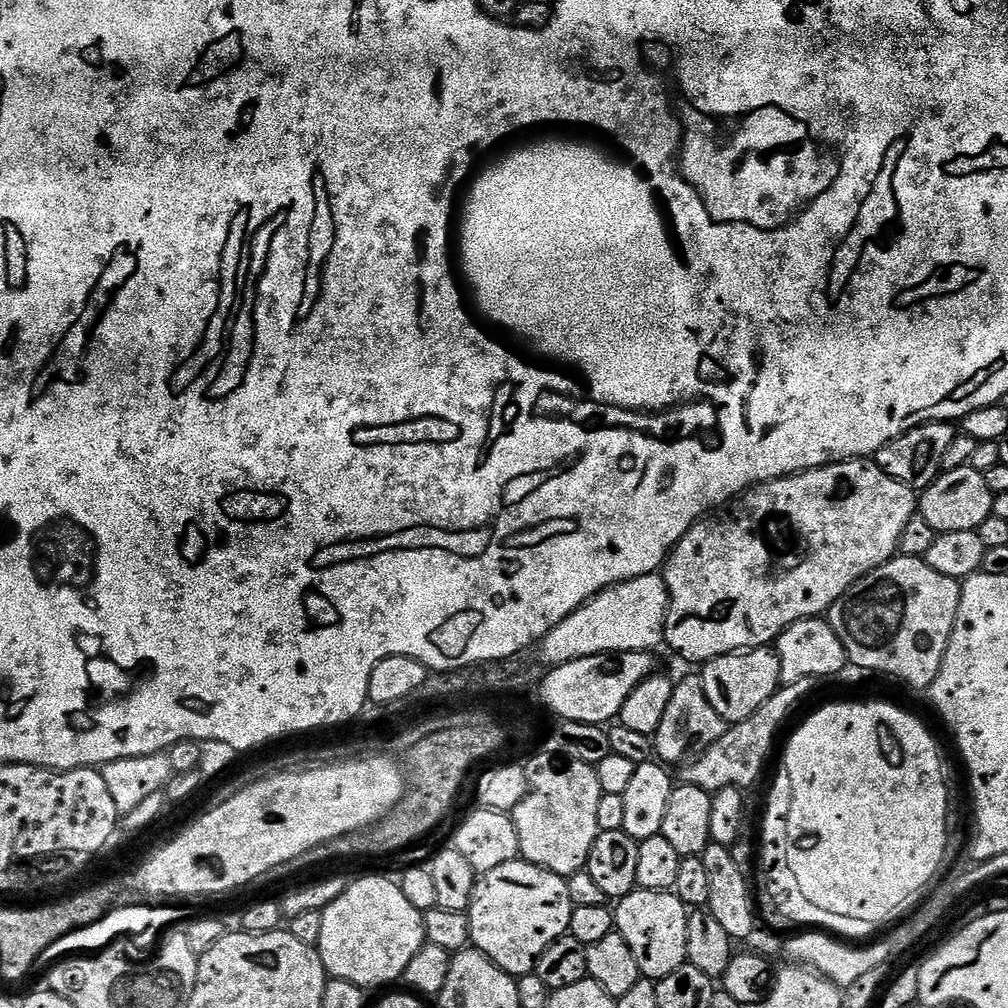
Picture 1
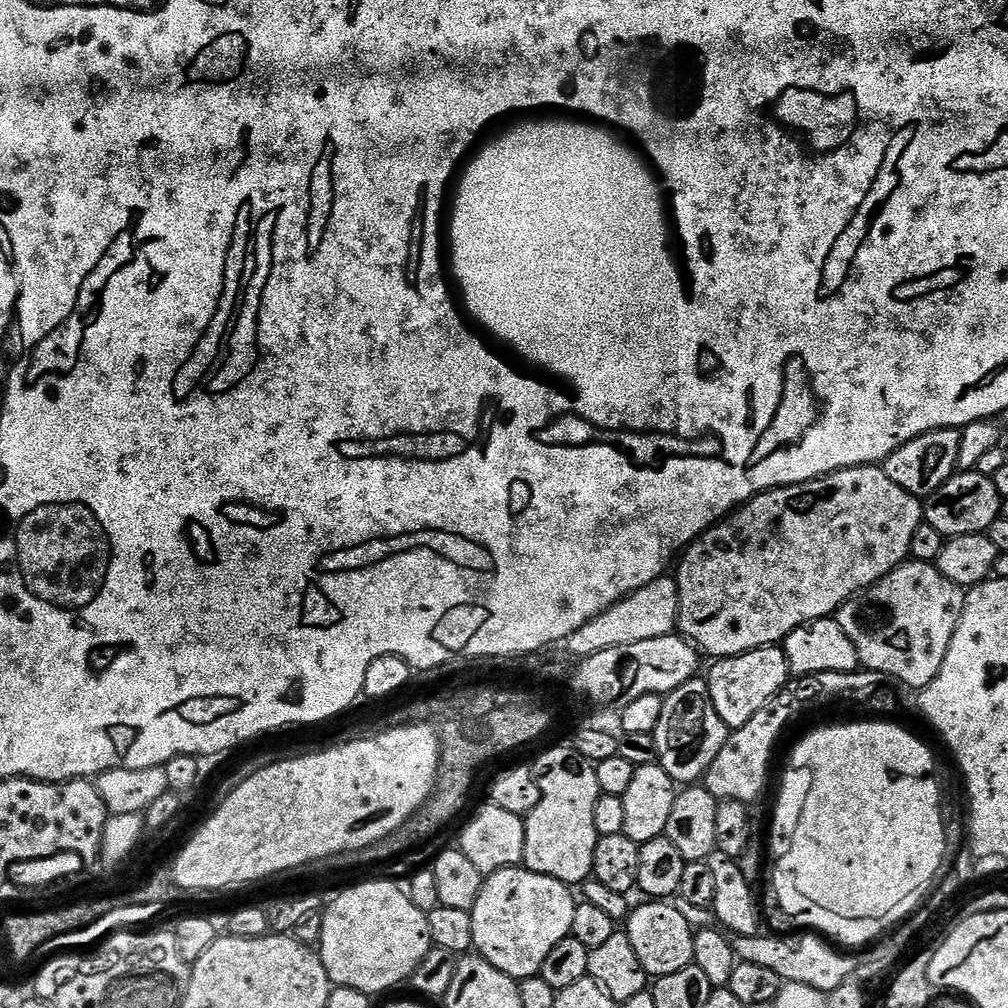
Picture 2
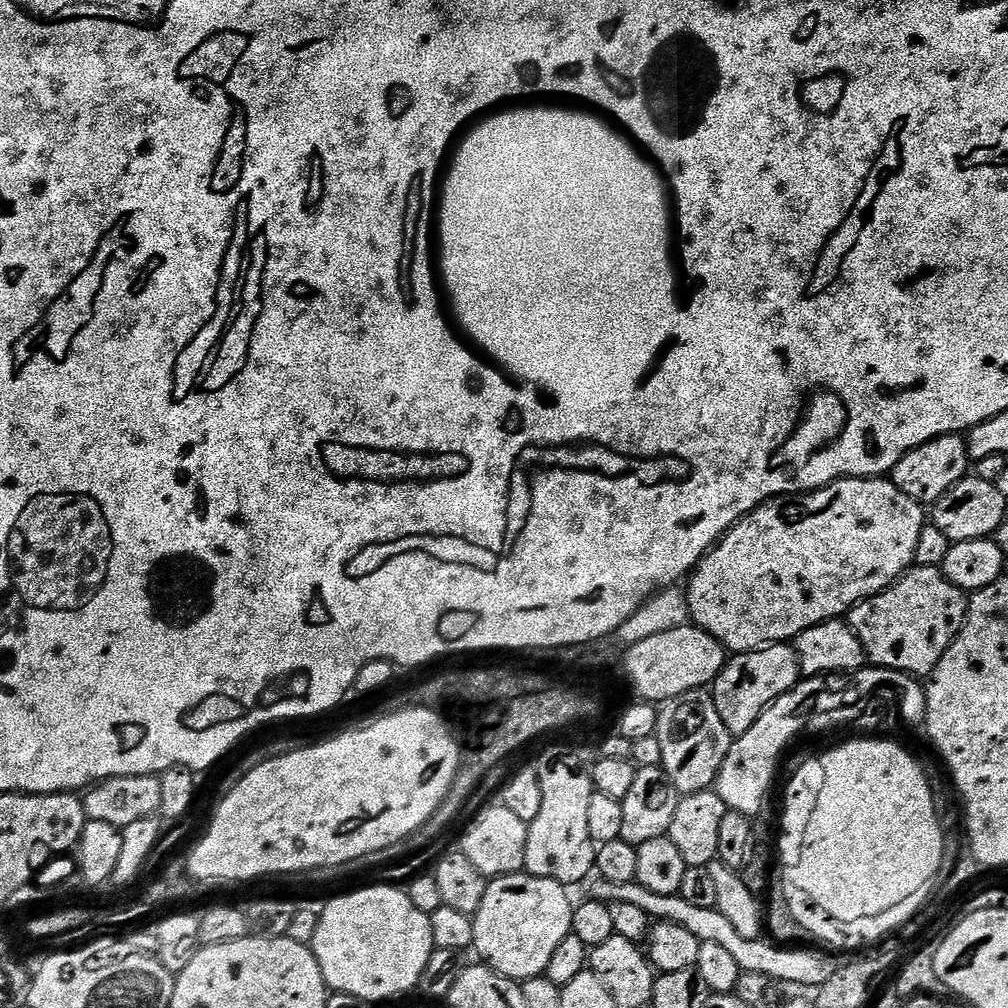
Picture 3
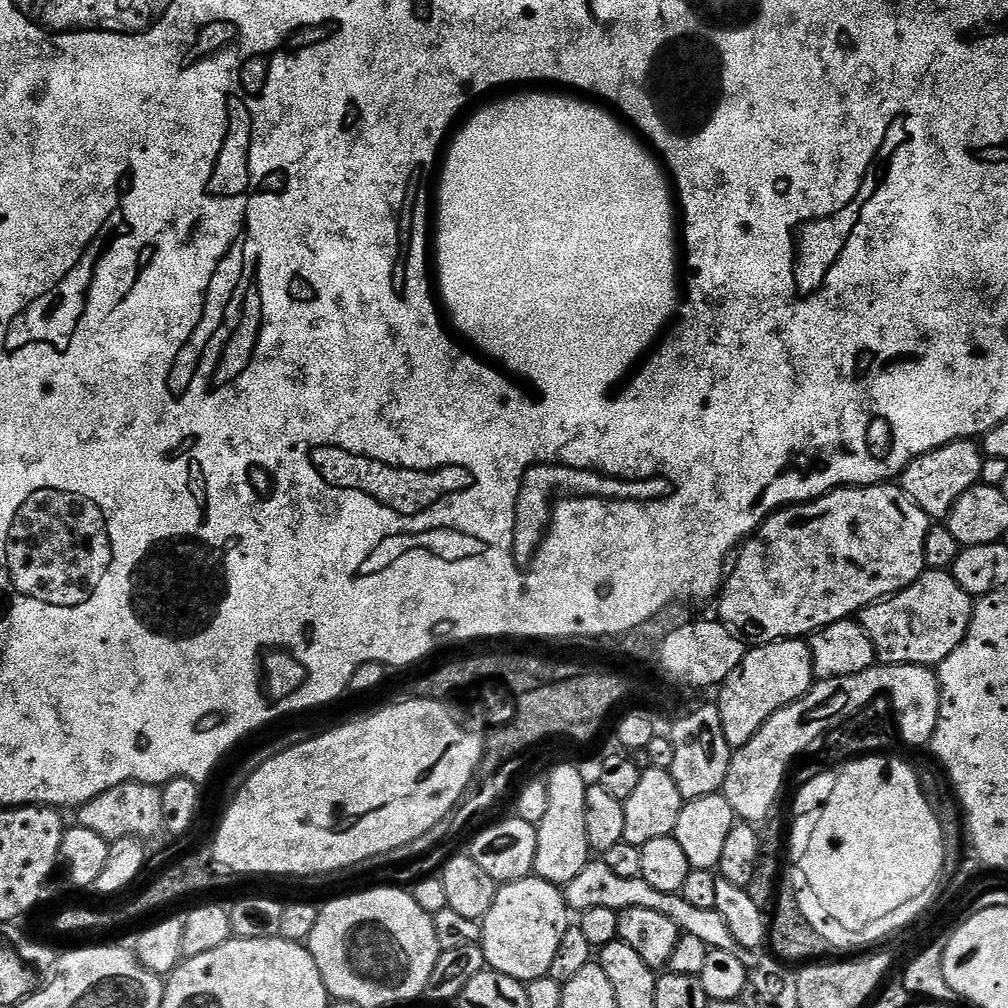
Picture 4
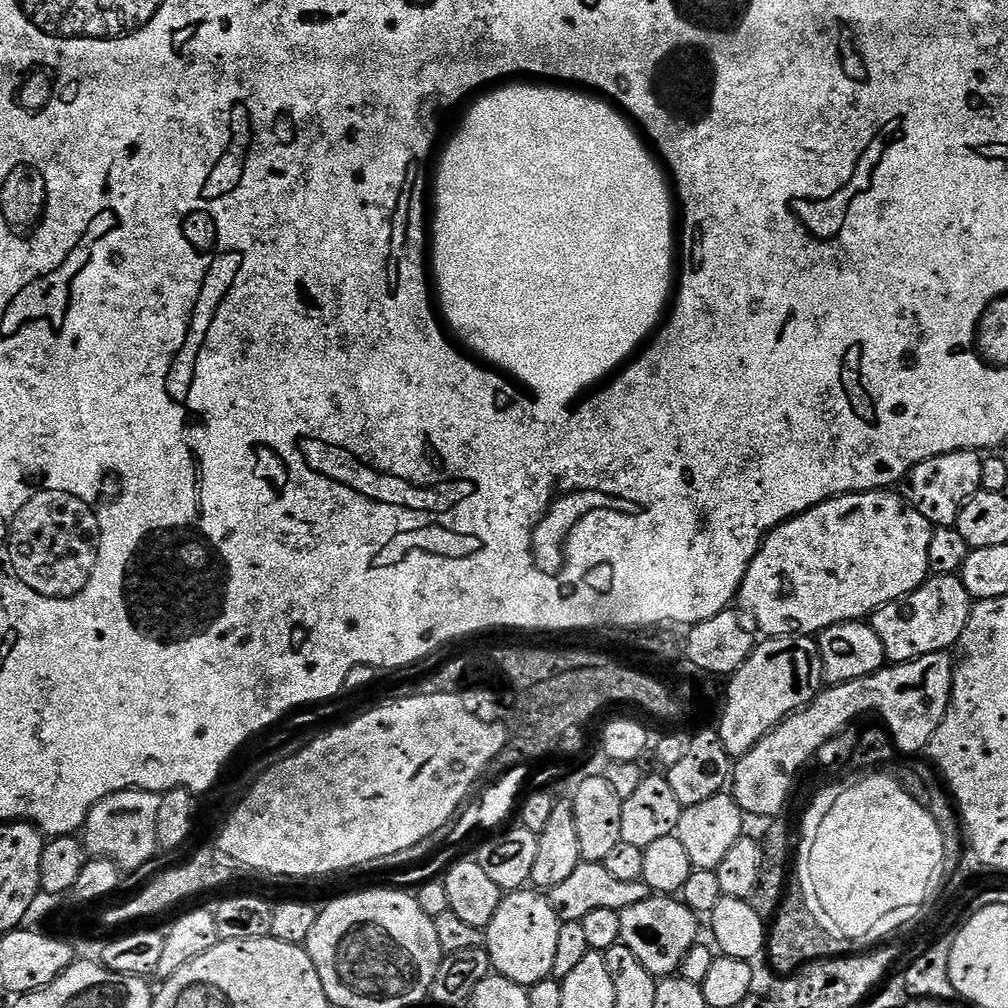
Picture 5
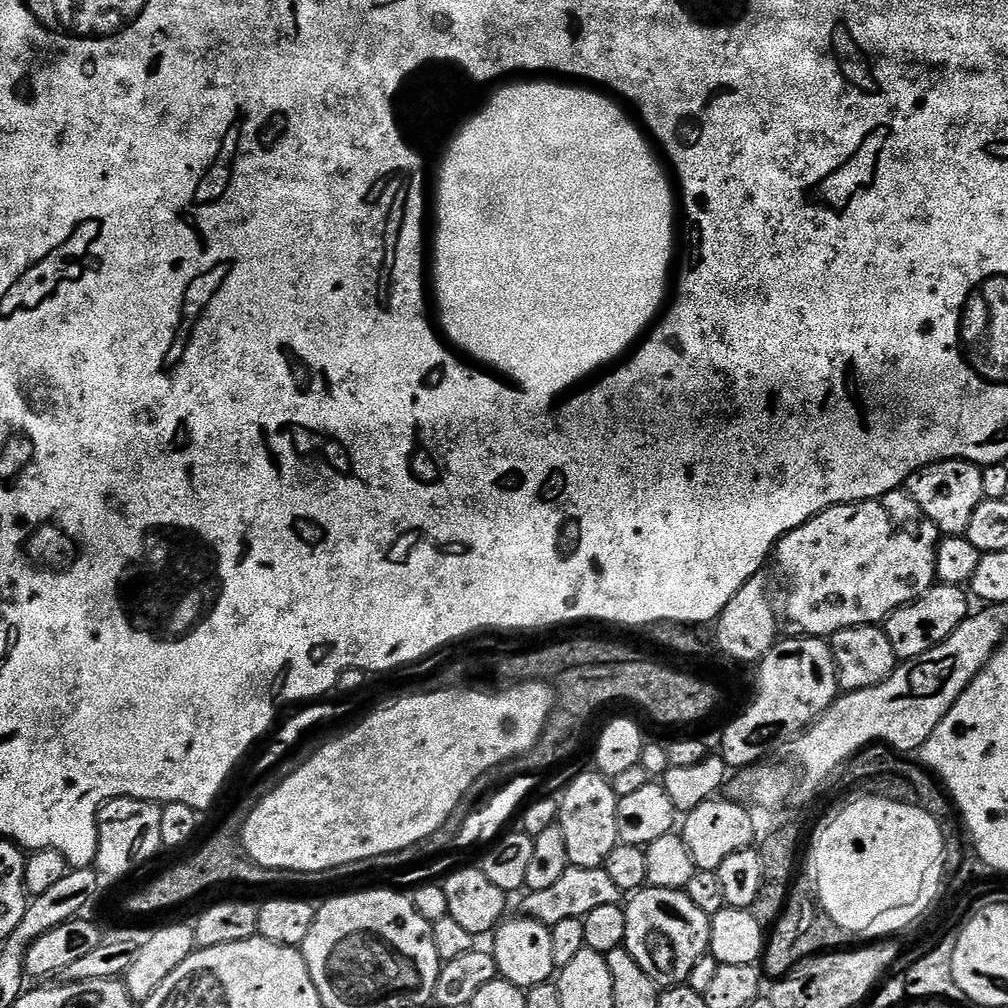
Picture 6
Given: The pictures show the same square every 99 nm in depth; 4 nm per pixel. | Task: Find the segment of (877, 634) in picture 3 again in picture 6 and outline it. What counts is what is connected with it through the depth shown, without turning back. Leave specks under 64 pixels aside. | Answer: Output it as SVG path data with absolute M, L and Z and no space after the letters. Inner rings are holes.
M937 582L932 585L930 590L926 590L926 594L922 594L914 602L910 602L889 614L882 627L886 638L890 638L890 646L894 646L897 661L913 660L922 654L926 654L926 650L934 650L934 646L946 642L946 638L950 638L950 634L954 634L954 630L958 630L958 626L962 626L964 619L970 615L968 600L970 601L969 593L963 587Z

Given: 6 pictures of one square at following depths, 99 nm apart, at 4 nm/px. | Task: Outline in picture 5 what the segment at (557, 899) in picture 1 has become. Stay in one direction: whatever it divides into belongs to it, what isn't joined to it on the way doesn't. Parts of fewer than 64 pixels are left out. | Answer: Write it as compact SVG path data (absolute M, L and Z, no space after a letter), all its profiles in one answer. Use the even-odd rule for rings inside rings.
M536 890L509 892L503 897L486 929L486 947L497 973L515 984L531 986L549 979L558 947L559 914L547 895Z

